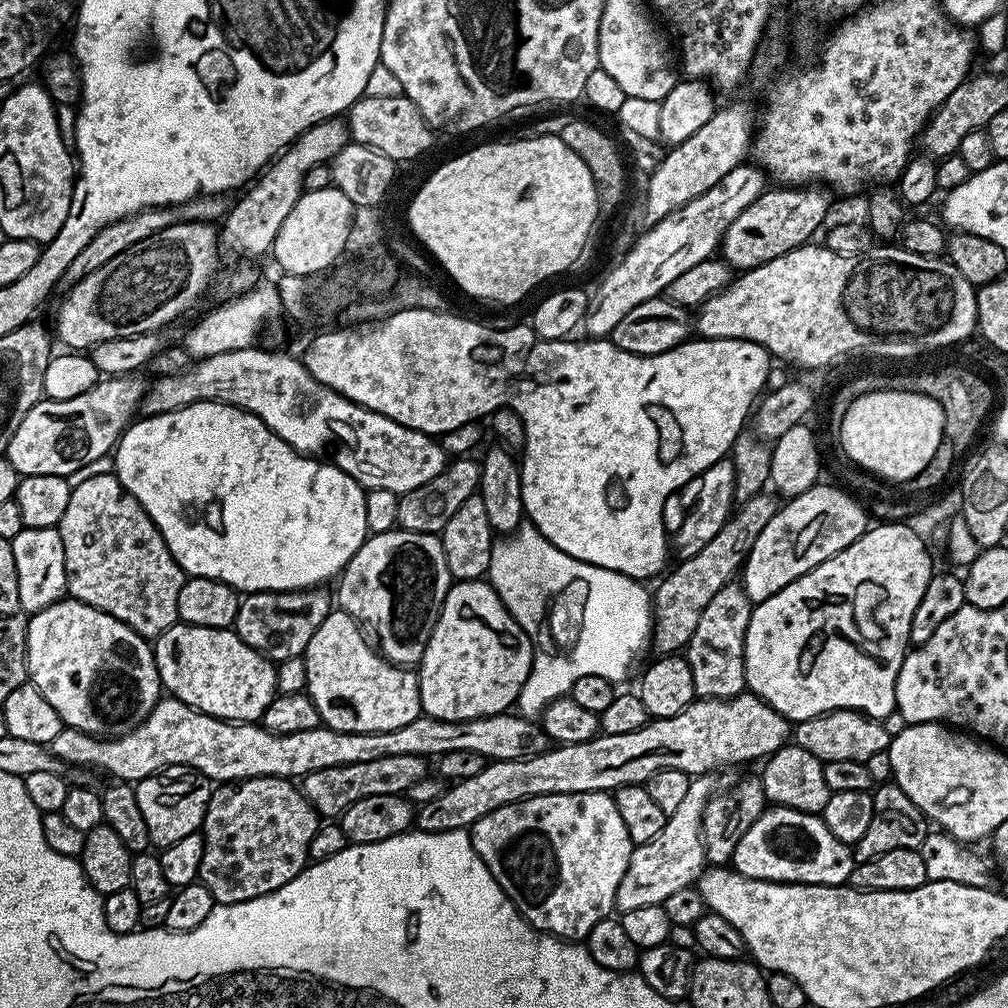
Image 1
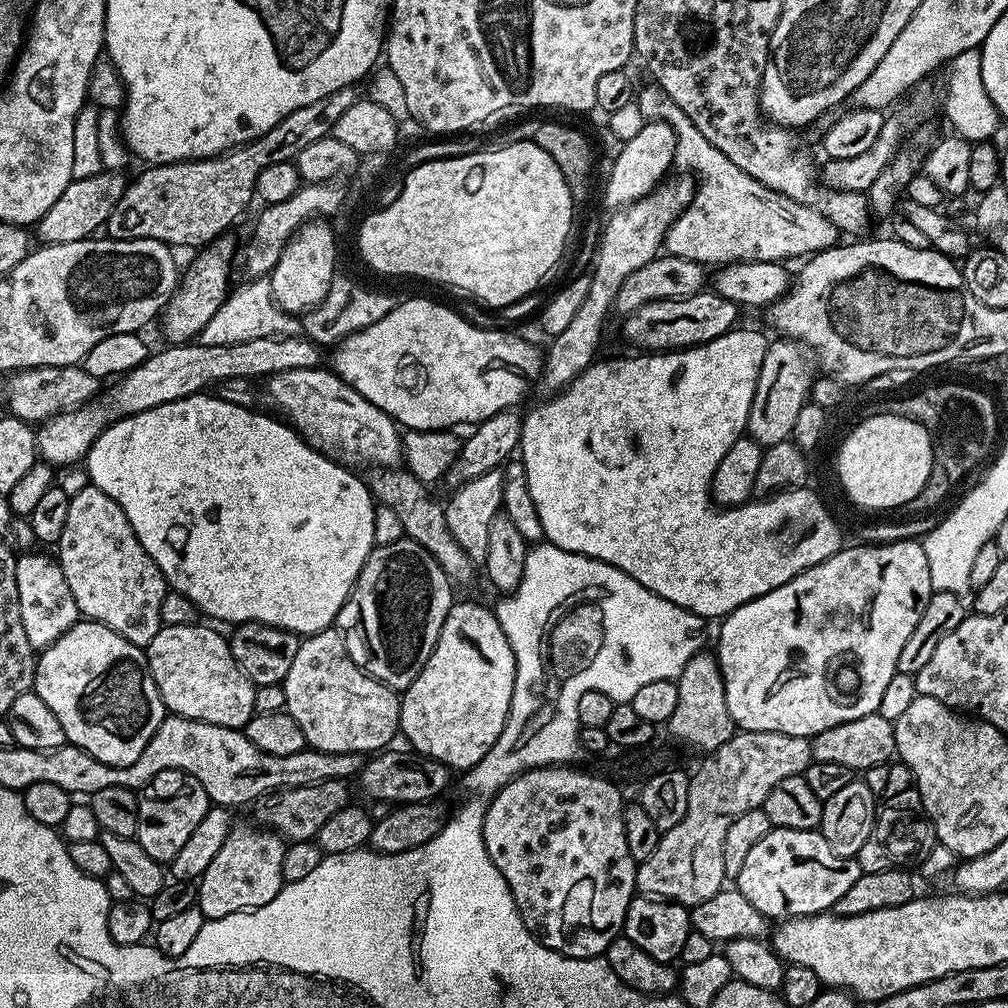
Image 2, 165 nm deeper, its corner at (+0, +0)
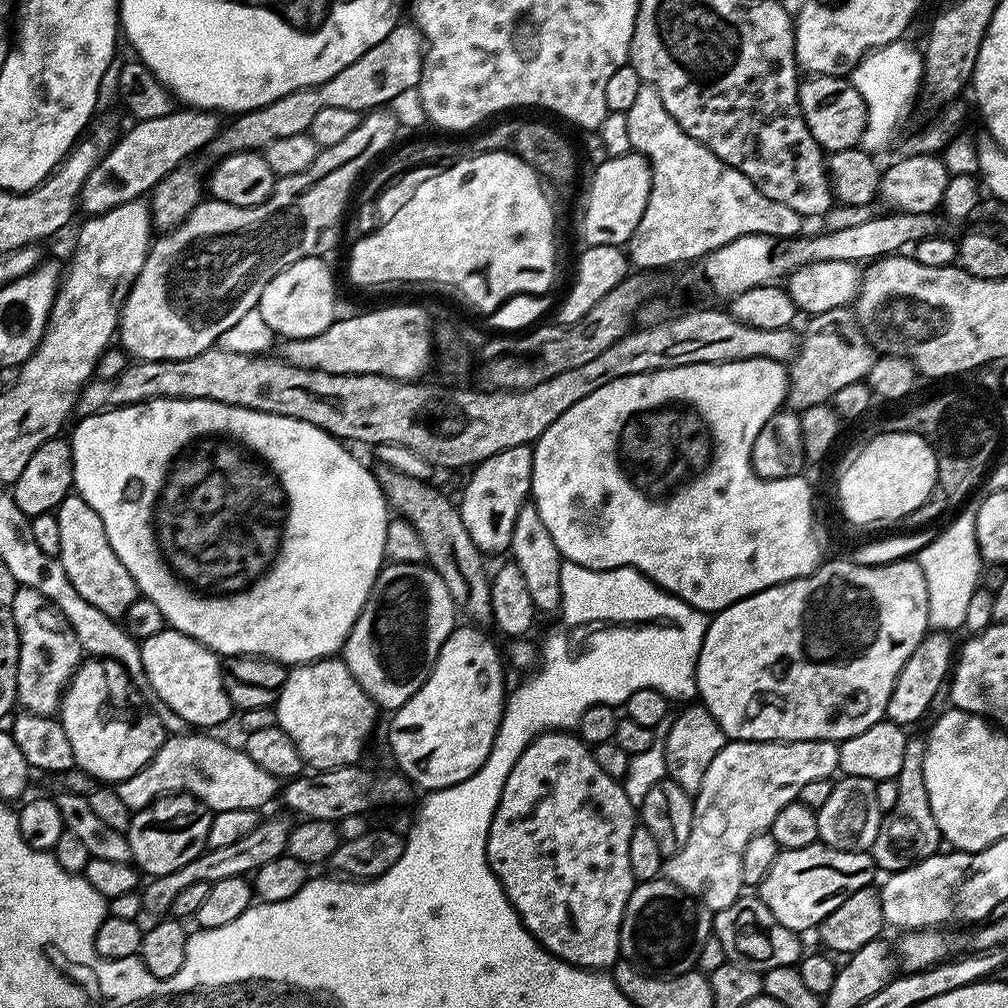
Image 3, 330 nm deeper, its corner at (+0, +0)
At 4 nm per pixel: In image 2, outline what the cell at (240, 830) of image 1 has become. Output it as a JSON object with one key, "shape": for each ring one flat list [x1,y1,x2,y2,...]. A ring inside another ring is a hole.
{"shape":[[237,823,232,827,222,850,218,850,198,881,196,902,204,919,217,920,226,918,226,914,251,912,274,899,285,885,282,878,285,847,285,841,275,832,255,823]]}

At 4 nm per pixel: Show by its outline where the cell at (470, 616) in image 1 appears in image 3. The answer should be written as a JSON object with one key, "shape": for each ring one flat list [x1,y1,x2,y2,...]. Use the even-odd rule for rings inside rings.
{"shape":[[457,626,442,642,432,670,422,682,420,689,400,708,391,713,392,721,388,724,388,744,392,747,392,756,396,759,395,767,412,781,417,789,431,790,454,786,466,782,486,762,490,746,498,734,498,726,504,717,506,688,504,692,504,670,501,649,492,645,488,632,476,626]]}

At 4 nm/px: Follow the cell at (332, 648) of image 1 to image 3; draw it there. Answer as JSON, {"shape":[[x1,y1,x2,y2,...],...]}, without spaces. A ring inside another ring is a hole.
{"shape":[[340,658,311,660,308,664,289,667,288,676,280,688,274,707,278,727,290,734,294,746,298,746,298,754,302,754,305,765,317,772,345,768,347,764,359,765,364,743,367,742,378,715,376,703,364,693,362,686,358,686,354,674,350,674,350,670]]}

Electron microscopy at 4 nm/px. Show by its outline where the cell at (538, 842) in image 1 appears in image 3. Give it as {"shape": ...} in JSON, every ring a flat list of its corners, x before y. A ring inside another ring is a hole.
{"shape":[[568,730,559,732,544,732,542,735,531,740,526,746,524,753,514,762,514,770,504,783,502,798,494,810,494,818,490,822,488,841,486,842,486,854,488,864,492,867,492,873,498,878,498,882,504,888,508,900,524,927,552,952,568,964,574,964,578,968,591,968,593,970,608,970,617,960,621,959,620,954,620,927,624,911,628,905,628,899,634,887,632,871,630,870,630,834,638,827,638,812,630,804,630,799,624,793,624,785,621,781,610,778,610,774,604,773,594,762,592,748,580,739,579,735]]}

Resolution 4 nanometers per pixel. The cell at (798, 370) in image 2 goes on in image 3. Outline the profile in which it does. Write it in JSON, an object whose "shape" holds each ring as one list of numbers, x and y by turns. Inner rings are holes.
{"shape":[[835,308,811,317,808,329,799,337,798,351,787,365,788,398,787,407,803,410,831,401,842,386,859,384,867,377,870,366,874,366,878,356,873,345,866,342,863,331,856,329,854,321,848,317,848,308]]}

